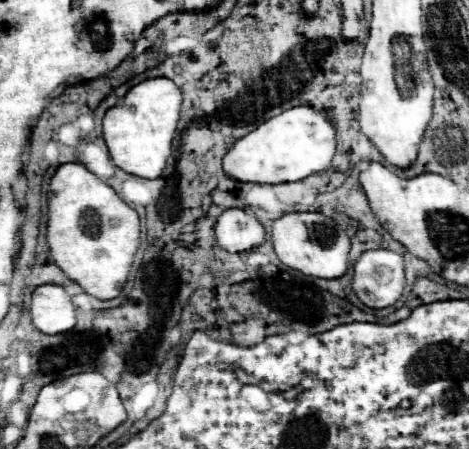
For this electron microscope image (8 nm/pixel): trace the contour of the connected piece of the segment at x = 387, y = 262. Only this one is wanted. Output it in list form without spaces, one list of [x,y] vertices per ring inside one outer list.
[[[364,251],[354,265],[352,289],[366,307],[382,309],[394,305],[404,285],[404,259],[394,251]]]

